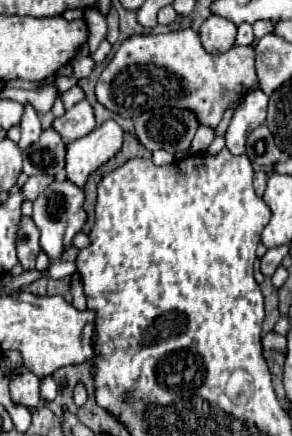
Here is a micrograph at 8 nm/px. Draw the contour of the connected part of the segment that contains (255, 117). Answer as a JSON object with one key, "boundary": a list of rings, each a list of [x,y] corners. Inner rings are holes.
{"boundary":[[[252,91],[246,101],[236,109],[228,131],[226,131],[226,149],[232,155],[242,155],[246,149],[246,139],[252,129],[264,123],[268,107],[268,95],[264,91]]]}

